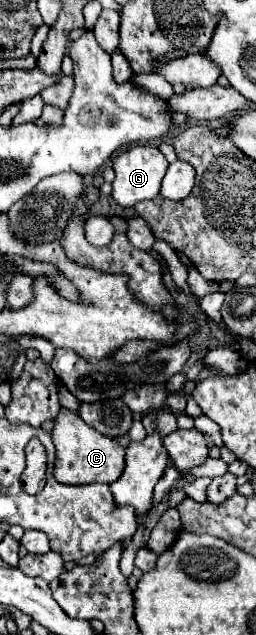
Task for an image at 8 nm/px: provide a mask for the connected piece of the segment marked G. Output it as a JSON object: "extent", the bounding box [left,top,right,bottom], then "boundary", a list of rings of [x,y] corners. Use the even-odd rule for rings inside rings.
{"extent":[112,143,168,207],"boundary":[[[146,143],[146,145],[134,145],[130,147],[128,151],[120,153],[116,159],[114,159],[114,171],[116,171],[116,179],[112,183],[114,191],[112,191],[112,197],[118,205],[122,207],[132,207],[136,205],[138,201],[146,201],[146,199],[154,199],[160,195],[160,185],[162,185],[162,179],[164,179],[164,173],[166,173],[166,167],[168,167],[168,161],[166,157],[160,153],[158,145],[154,143]]]}

